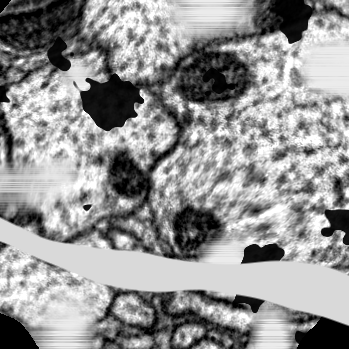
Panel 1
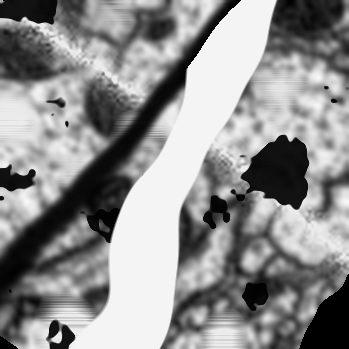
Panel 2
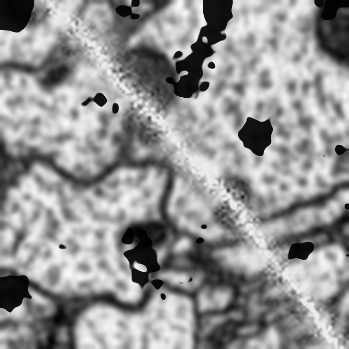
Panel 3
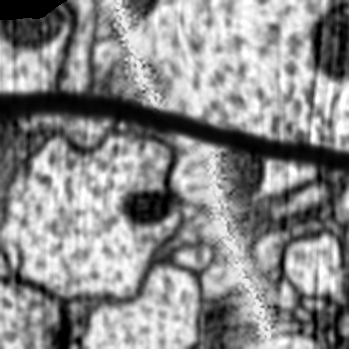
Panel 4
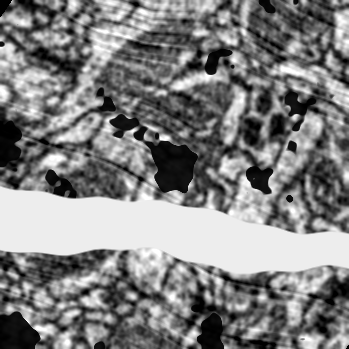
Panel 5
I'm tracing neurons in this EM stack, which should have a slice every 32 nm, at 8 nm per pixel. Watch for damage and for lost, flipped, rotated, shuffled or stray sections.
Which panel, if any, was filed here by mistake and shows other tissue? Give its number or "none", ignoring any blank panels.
5

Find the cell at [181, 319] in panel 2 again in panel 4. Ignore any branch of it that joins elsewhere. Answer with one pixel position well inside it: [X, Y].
[270, 251]

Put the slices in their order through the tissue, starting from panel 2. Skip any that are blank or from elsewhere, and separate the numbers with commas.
2, 3, 1, 4

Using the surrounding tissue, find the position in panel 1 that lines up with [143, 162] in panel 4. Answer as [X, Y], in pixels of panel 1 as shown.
[151, 134]

